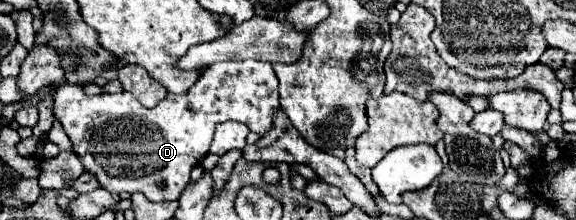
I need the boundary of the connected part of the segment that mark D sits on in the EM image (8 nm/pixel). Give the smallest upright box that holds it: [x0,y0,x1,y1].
[54,59,280,201]

